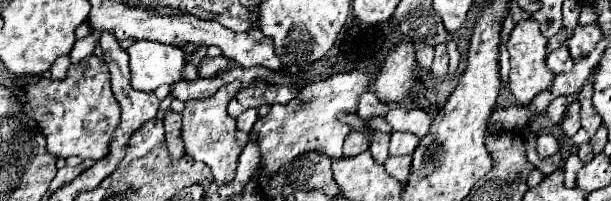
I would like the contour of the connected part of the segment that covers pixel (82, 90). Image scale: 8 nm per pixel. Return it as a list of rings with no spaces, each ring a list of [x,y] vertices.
[[[90,55],[78,65],[70,65],[64,81],[40,79],[26,91],[24,113],[36,119],[38,127],[46,135],[46,149],[52,155],[68,157],[78,155],[82,159],[102,159],[108,153],[108,141],[120,121],[120,105],[110,89],[110,75],[106,63]]]

